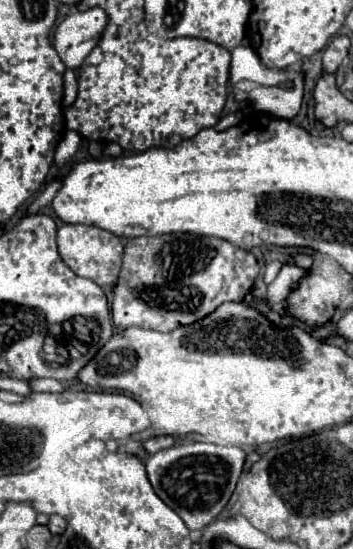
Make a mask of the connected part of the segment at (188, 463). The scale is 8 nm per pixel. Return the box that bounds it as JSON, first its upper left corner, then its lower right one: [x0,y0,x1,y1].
[144,442,246,530]

